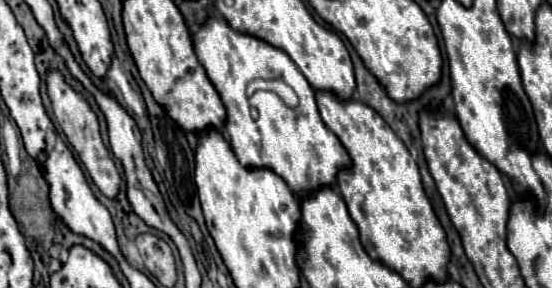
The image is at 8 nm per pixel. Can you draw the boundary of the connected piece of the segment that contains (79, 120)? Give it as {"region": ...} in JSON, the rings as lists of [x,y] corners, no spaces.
{"region":[[[57,70],[49,72],[49,76],[47,76],[47,92],[49,92],[51,104],[53,104],[53,114],[55,114],[57,122],[59,122],[59,126],[63,128],[63,132],[65,132],[69,144],[71,144],[71,146],[75,148],[75,152],[79,154],[79,158],[81,158],[83,166],[87,168],[89,176],[93,178],[95,186],[97,186],[105,196],[113,198],[113,196],[117,194],[117,190],[119,190],[121,178],[119,178],[119,174],[117,174],[117,168],[115,168],[115,164],[113,164],[113,160],[111,160],[107,148],[105,148],[103,140],[101,140],[97,116],[93,114],[93,110],[89,108],[89,104],[87,104],[75,90],[71,90],[71,88],[65,84],[63,76],[61,76]]]}

